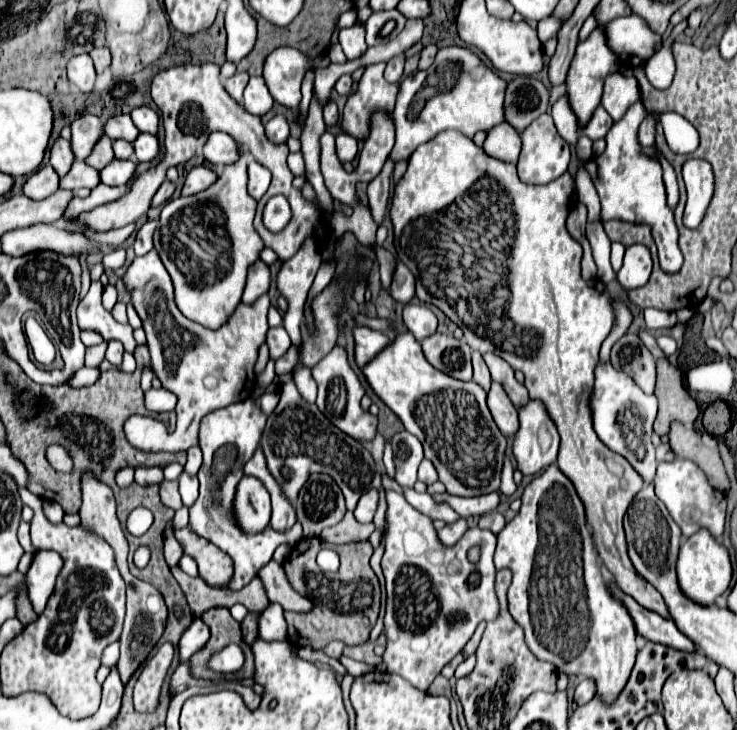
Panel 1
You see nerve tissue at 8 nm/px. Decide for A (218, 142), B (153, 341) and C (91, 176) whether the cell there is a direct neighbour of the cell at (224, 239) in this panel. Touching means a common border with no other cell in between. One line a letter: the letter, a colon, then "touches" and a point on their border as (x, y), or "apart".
A: touches (239, 156)
B: touches (181, 311)
C: apart

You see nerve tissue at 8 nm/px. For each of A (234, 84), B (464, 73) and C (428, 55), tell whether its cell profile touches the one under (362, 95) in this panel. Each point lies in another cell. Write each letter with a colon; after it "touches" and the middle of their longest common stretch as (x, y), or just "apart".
A: apart
B: touches (396, 99)
C: apart

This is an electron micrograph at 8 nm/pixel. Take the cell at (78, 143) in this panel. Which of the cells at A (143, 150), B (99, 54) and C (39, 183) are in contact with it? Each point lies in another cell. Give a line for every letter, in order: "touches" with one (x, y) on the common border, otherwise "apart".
A: apart
B: apart
C: apart

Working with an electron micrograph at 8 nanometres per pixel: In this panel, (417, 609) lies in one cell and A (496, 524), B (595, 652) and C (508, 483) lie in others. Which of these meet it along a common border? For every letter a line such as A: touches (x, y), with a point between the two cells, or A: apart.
A: touches (487, 529)
B: touches (494, 552)
C: apart

